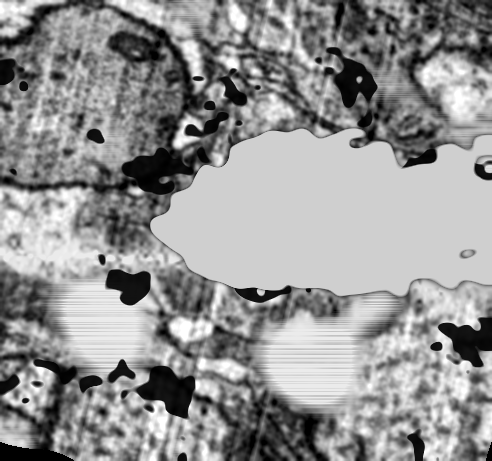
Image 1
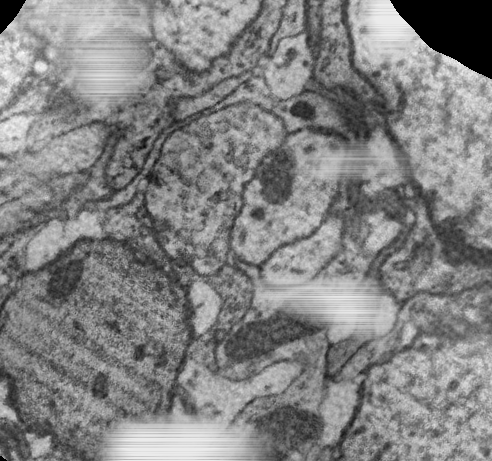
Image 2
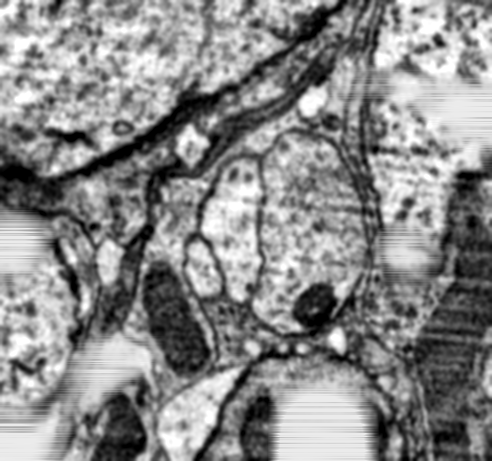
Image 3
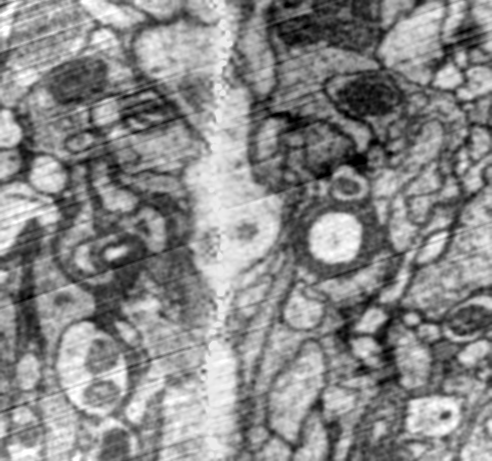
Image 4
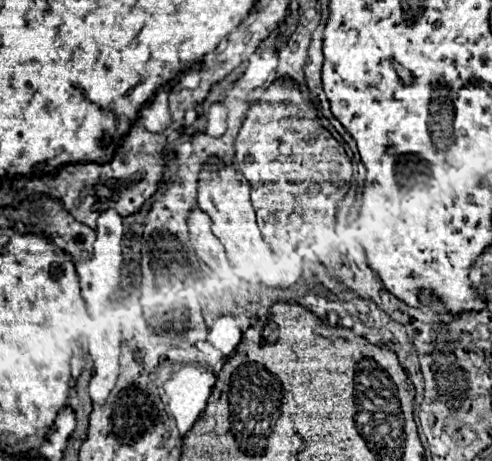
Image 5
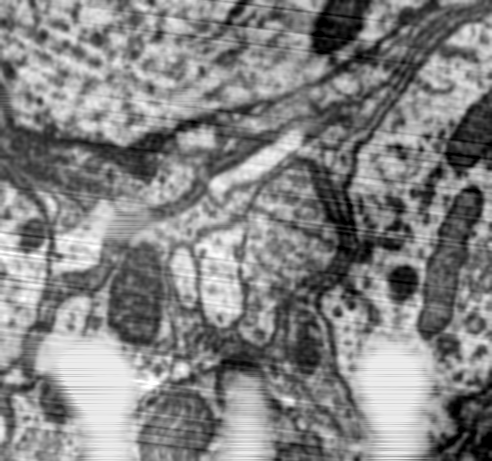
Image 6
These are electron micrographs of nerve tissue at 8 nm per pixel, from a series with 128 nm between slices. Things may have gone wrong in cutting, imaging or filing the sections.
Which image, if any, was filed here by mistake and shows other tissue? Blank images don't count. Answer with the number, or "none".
4

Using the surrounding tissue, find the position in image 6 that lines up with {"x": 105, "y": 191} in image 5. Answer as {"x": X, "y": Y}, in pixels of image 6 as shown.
{"x": 118, "y": 167}

